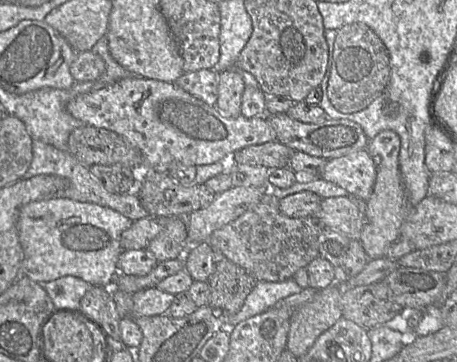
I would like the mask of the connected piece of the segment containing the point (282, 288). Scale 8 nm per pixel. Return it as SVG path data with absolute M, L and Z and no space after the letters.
M293 277L281 282L257 281L240 311L225 320L225 328L223 330L228 330L229 332L230 328L237 323L267 311L278 301L292 294L300 293L302 290Z

